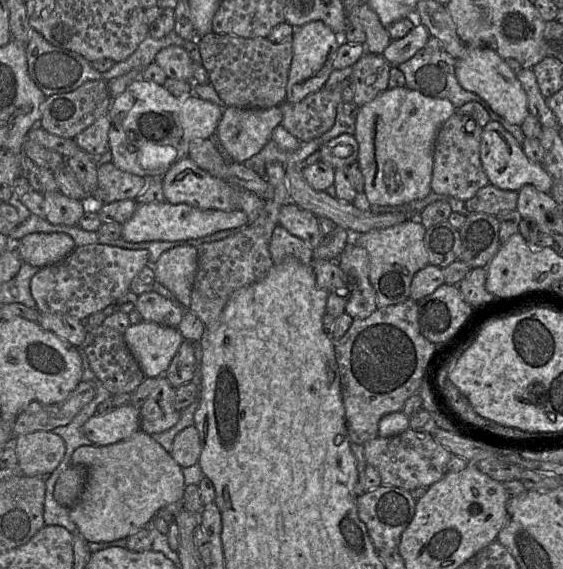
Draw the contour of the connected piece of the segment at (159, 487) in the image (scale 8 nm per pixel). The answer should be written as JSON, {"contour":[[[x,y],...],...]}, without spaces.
{"contour":[[[138,430],[130,437],[106,446],[80,446],[71,457],[71,464],[87,468],[87,480],[79,501],[70,508],[70,518],[87,542],[112,542],[127,538],[146,528],[160,508],[182,501],[185,482],[180,467],[151,435]]]}

